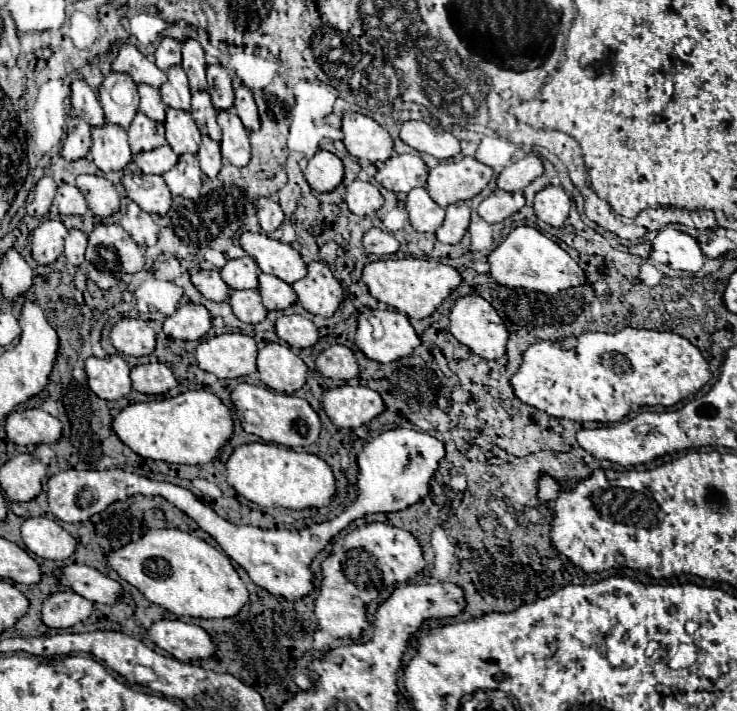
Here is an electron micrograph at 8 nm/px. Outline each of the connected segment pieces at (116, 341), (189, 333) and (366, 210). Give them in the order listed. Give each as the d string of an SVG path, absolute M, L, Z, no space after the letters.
M122 318L112 328L110 340L118 352L128 356L148 356L156 348L156 332L140 318Z
M184 304L164 322L164 332L176 340L200 340L212 328L212 316L202 304Z
M354 180L348 186L346 206L348 206L350 212L354 212L358 216L376 214L376 210L380 210L382 204L384 204L384 198L382 198L380 190L374 184L362 182L362 180Z

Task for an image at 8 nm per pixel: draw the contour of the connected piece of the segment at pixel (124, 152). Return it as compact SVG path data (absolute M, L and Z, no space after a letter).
M104 124L100 128L92 128L92 158L94 164L106 174L106 172L118 172L124 170L130 160L132 152L128 146L126 130L116 124Z

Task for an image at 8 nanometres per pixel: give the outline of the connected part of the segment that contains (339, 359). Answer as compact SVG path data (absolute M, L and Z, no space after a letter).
M334 344L328 350L324 350L318 356L316 366L318 366L318 372L322 376L332 378L332 380L346 382L346 380L352 380L360 374L360 366L358 366L354 352L346 346L340 346L340 344Z

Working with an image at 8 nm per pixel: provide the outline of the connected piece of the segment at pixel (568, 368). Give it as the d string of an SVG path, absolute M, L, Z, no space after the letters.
M624 328L616 334L586 332L582 336L568 336L562 342L536 342L524 352L524 364L510 382L522 402L544 410L554 418L568 418L574 422L620 422L642 406L674 406L698 392L710 378L712 372L708 360L684 336L674 332Z

